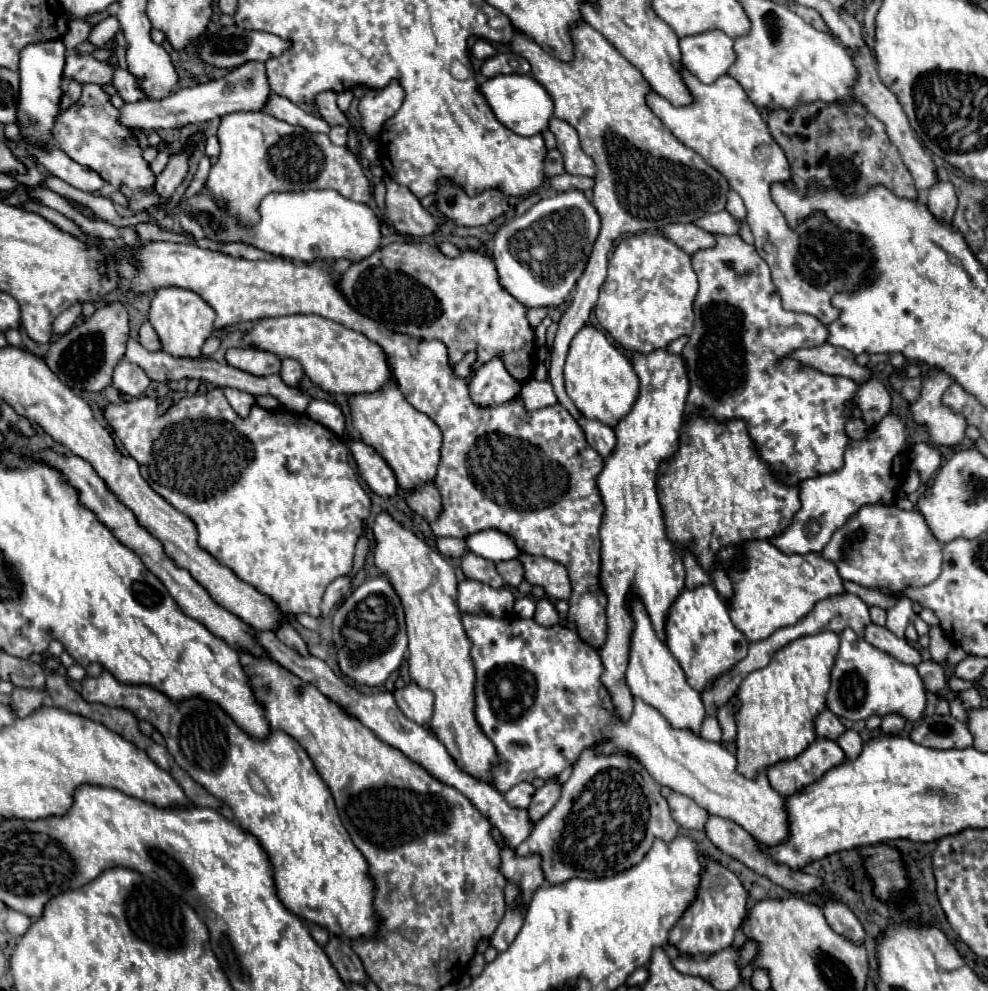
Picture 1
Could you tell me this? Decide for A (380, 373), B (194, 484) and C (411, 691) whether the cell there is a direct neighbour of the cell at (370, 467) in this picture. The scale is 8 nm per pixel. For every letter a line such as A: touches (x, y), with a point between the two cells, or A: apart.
A: apart
B: touches (352, 461)
C: apart

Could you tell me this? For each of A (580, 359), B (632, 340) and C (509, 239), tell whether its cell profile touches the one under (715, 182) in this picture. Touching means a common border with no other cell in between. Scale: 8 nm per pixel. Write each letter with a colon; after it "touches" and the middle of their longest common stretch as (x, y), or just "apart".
A: touches (562, 373)
B: touches (606, 272)
C: touches (593, 244)

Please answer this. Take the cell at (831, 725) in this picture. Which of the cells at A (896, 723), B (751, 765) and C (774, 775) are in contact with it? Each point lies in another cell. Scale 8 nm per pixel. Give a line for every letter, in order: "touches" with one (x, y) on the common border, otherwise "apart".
A: apart
B: touches (815, 720)
C: touches (827, 738)

